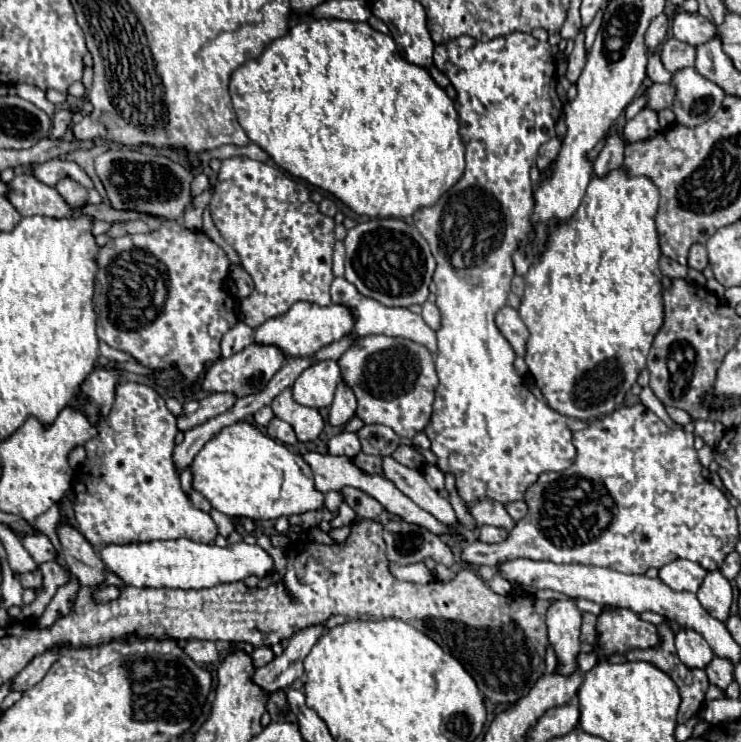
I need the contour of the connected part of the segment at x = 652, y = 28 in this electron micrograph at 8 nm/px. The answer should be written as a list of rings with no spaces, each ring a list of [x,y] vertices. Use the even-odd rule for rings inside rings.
[[[660,14],[658,18],[654,18],[646,30],[646,48],[648,50],[656,50],[660,46],[660,42],[664,40],[668,32],[668,18],[666,14]]]

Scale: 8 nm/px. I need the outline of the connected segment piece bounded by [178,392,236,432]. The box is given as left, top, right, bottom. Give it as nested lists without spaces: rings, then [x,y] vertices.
[[[218,392],[218,394],[210,394],[206,398],[202,398],[202,400],[184,402],[186,414],[182,418],[178,418],[178,428],[182,432],[186,432],[186,430],[230,410],[234,402],[236,402],[236,396],[232,392]]]

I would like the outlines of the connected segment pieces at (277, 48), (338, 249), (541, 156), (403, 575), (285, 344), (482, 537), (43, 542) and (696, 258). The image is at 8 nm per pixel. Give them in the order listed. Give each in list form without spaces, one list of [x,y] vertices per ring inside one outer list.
[[[308,18],[308,20],[294,24],[284,38],[278,38],[272,44],[268,44],[258,60],[248,60],[238,70],[234,70],[234,74],[230,78],[230,94],[232,94],[232,104],[236,110],[238,122],[254,144],[258,144],[264,152],[268,152],[268,156],[288,174],[292,174],[294,178],[302,178],[302,180],[310,182],[312,186],[318,186],[318,188],[334,194],[352,212],[356,212],[360,216],[402,218],[402,220],[412,218],[414,212],[418,212],[420,208],[434,206],[438,202],[438,198],[462,178],[464,168],[466,168],[466,160],[464,160],[466,146],[458,132],[460,116],[454,108],[454,102],[448,98],[444,88],[440,88],[432,80],[432,76],[428,74],[426,68],[406,62],[398,54],[394,40],[382,32],[372,30],[366,22],[346,22],[346,20],[334,20],[334,18],[310,20]]]
[[[336,241],[334,244],[332,270],[335,277],[344,276],[345,266],[345,246],[342,241]]]
[[[554,136],[552,140],[548,140],[546,144],[542,144],[542,146],[540,146],[540,152],[538,152],[538,162],[536,162],[540,170],[544,170],[548,164],[552,164],[552,162],[554,162],[554,158],[558,156],[560,144],[562,144],[562,140],[560,140],[558,136]]]
[[[390,562],[390,572],[398,578],[398,580],[406,580],[406,582],[416,582],[416,584],[428,584],[434,580],[432,570],[428,570],[422,562],[418,564],[408,564],[408,566],[400,566]]]
[[[296,302],[286,314],[266,320],[260,328],[256,328],[254,338],[260,344],[274,344],[274,346],[282,348],[282,352],[286,356],[302,358],[302,356],[316,354],[320,348],[344,338],[346,334],[352,334],[354,322],[356,322],[356,318],[348,306],[342,306],[342,304],[318,306],[312,302]]]
[[[480,526],[478,530],[478,540],[486,542],[486,544],[500,544],[508,538],[508,532],[504,528],[496,528],[496,526]]]
[[[36,530],[36,534],[20,536],[20,542],[28,550],[28,554],[32,556],[32,560],[36,564],[44,564],[44,562],[56,560],[56,556],[58,556],[58,550],[50,542],[50,538],[46,534],[42,534],[40,530]]]
[[[694,244],[690,248],[690,254],[688,254],[688,266],[694,268],[694,270],[704,270],[708,266],[708,252],[702,244]]]

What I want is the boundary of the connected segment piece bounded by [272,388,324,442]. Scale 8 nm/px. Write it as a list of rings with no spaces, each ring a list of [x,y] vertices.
[[[286,388],[280,396],[274,398],[272,410],[280,420],[288,422],[294,428],[296,438],[300,442],[316,440],[324,428],[324,420],[320,412],[316,408],[308,408],[308,406],[294,402],[290,388]]]

